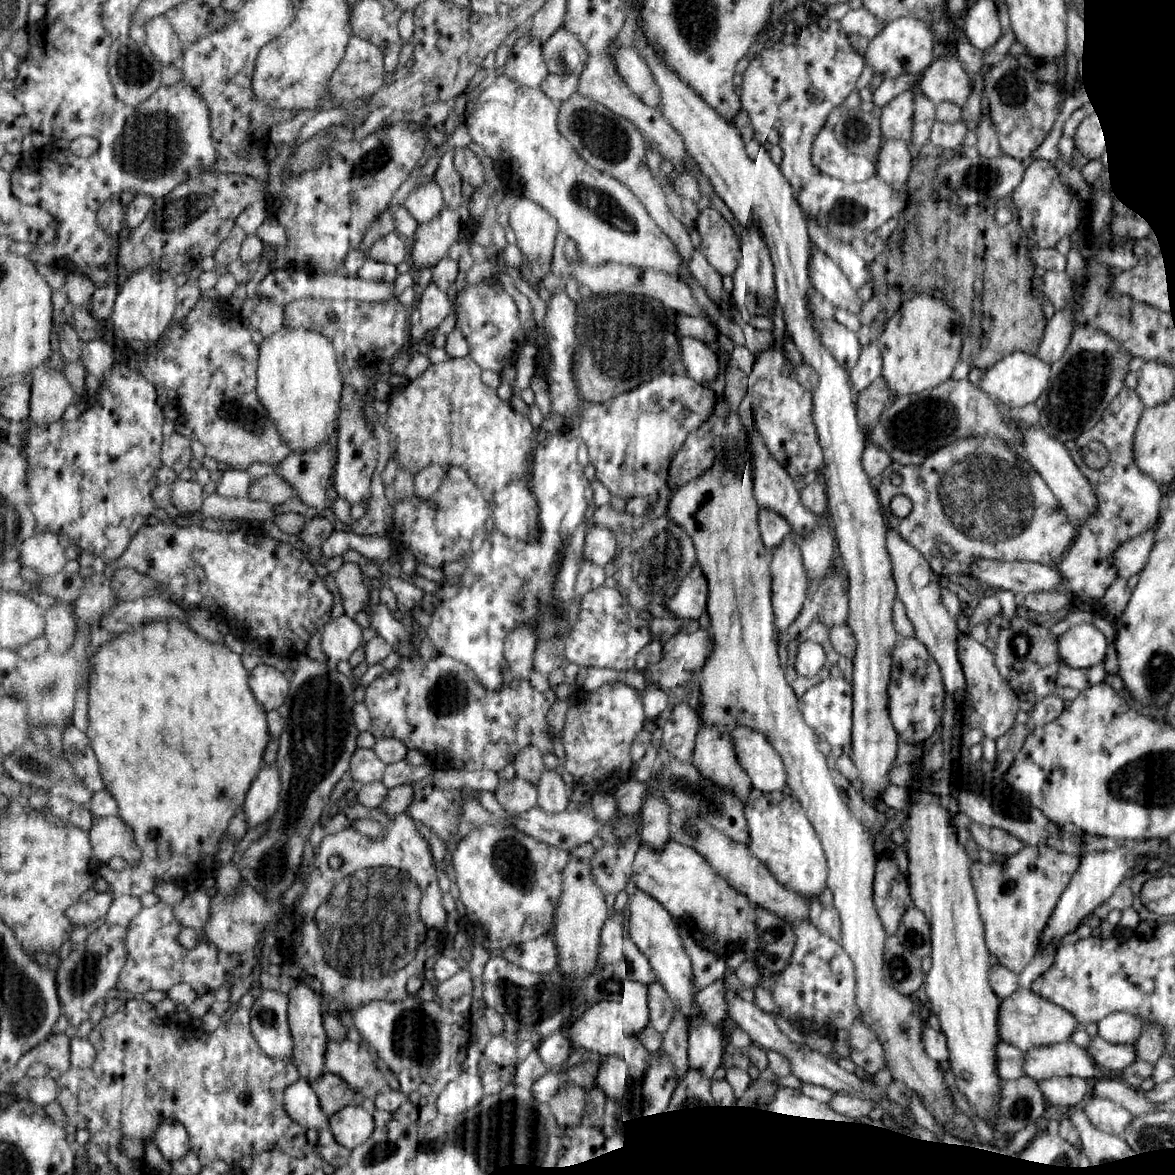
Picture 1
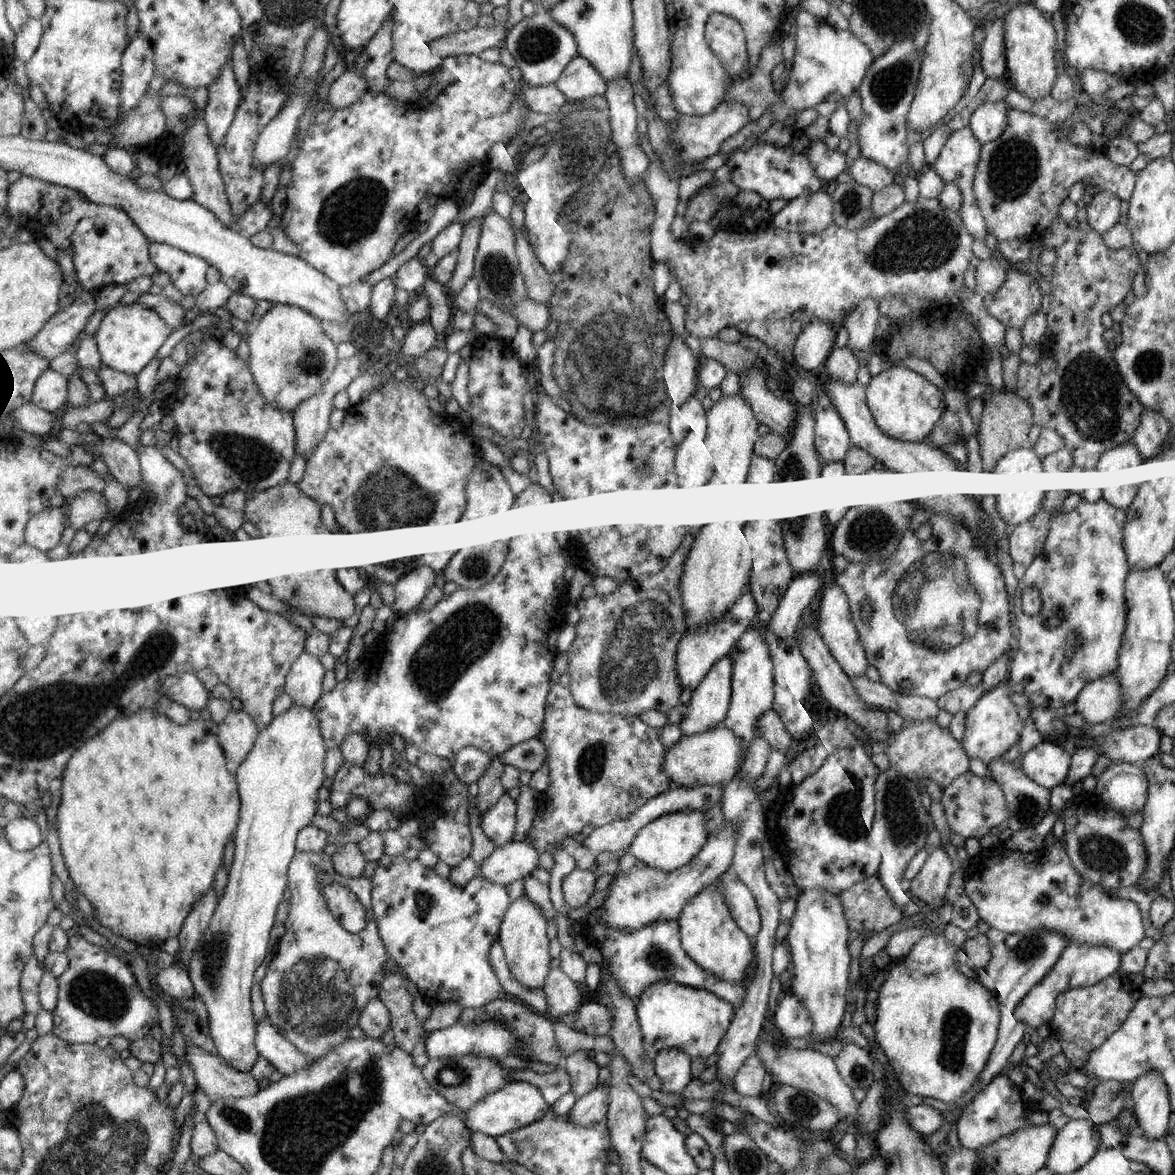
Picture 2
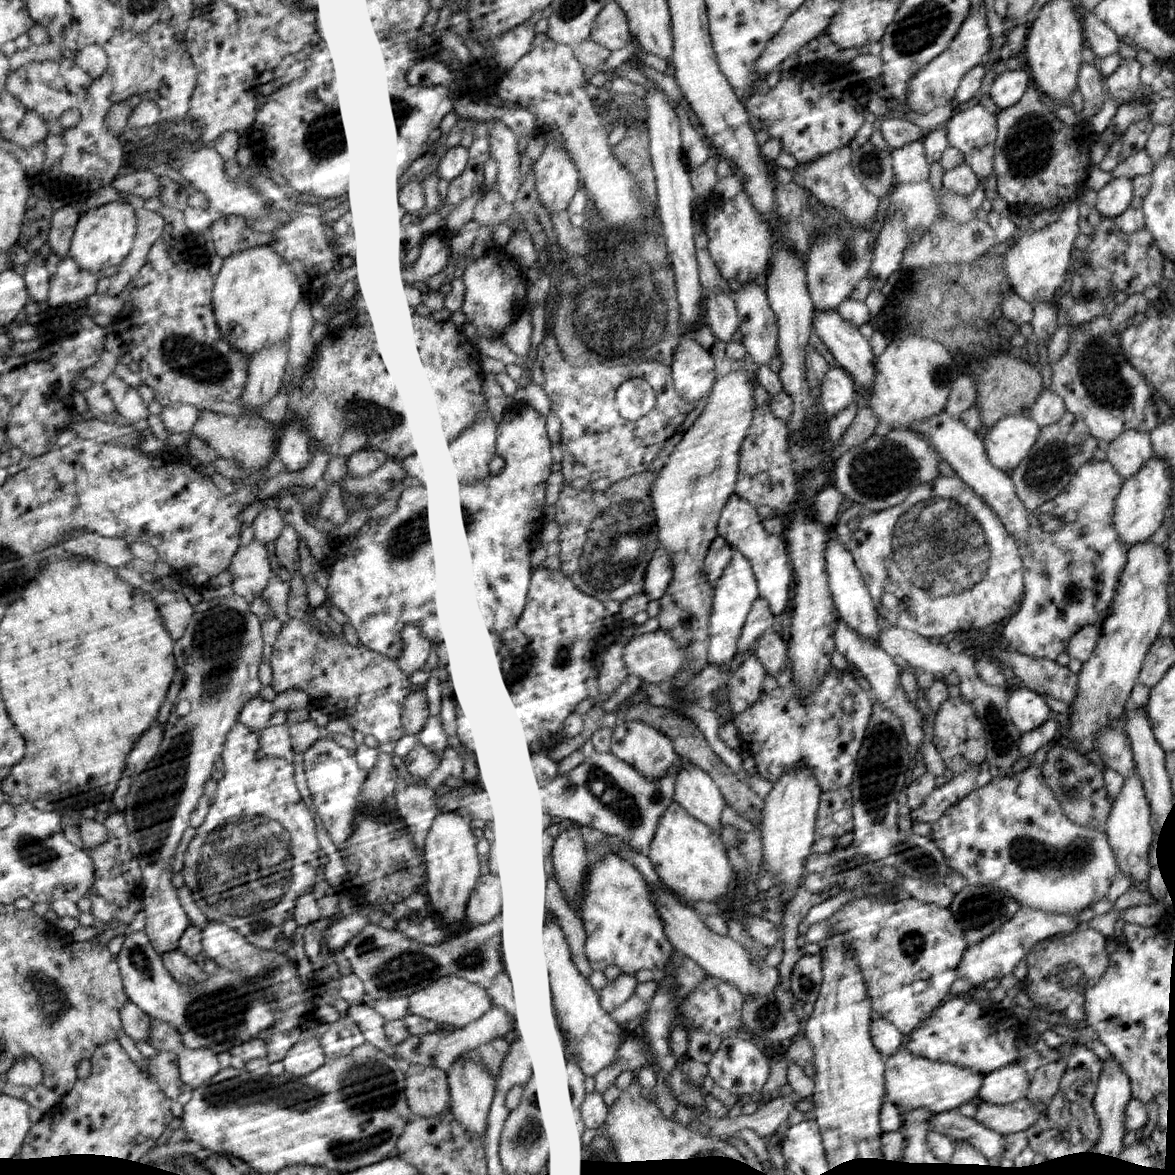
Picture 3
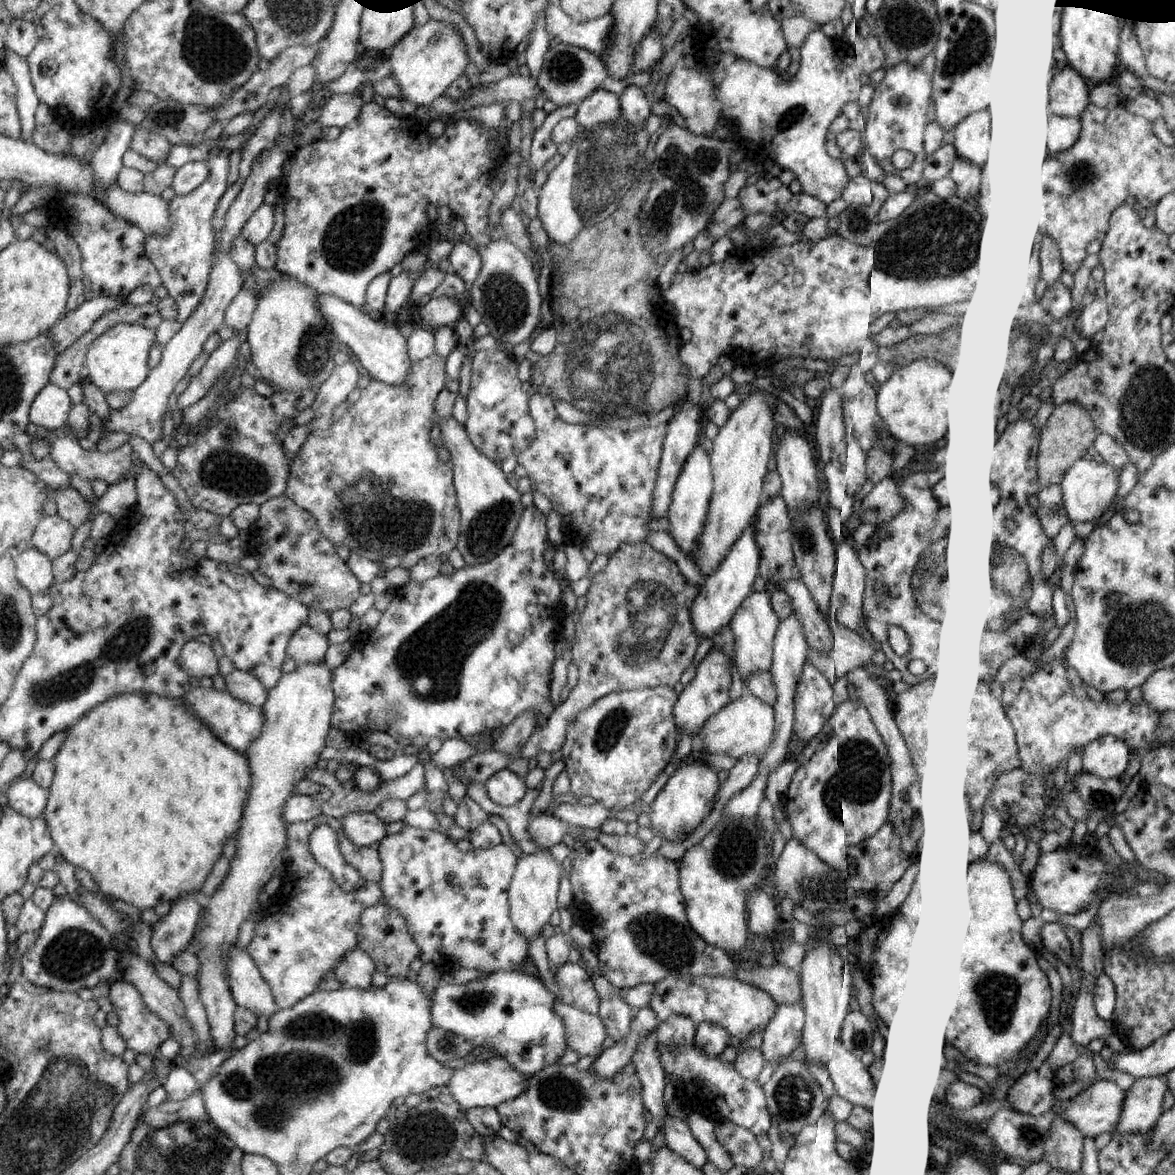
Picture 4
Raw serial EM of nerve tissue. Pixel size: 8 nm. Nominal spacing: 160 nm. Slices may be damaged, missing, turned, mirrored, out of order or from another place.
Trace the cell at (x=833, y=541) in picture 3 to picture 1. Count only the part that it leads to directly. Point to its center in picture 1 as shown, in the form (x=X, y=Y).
(x=918, y=587)

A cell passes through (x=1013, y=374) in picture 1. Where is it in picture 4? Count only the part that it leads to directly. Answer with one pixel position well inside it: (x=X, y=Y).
(x=1088, y=490)

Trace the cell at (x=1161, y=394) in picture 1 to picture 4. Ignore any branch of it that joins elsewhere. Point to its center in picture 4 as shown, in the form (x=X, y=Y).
(x=1172, y=470)

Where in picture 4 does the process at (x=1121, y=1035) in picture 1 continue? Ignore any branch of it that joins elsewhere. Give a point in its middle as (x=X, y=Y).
(x=1142, y=1108)

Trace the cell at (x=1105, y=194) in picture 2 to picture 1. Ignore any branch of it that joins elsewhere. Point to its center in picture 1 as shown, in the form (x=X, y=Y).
(x=1095, y=132)

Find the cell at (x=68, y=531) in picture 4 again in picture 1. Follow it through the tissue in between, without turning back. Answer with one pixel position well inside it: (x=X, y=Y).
(x=45, y=554)

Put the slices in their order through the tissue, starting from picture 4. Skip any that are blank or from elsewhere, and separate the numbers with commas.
4, 2, 3, 1

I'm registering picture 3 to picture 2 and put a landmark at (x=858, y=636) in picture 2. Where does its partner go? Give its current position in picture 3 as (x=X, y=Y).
(x=855, y=565)

